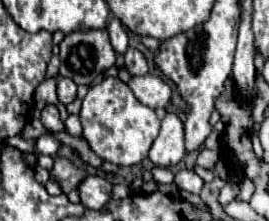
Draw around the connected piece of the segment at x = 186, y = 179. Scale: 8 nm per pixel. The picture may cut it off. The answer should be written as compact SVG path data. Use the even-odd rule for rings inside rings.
M183 168L175 174L175 186L179 188L179 192L191 192L191 194L199 194L203 188L203 180L201 176L193 170L193 168Z

